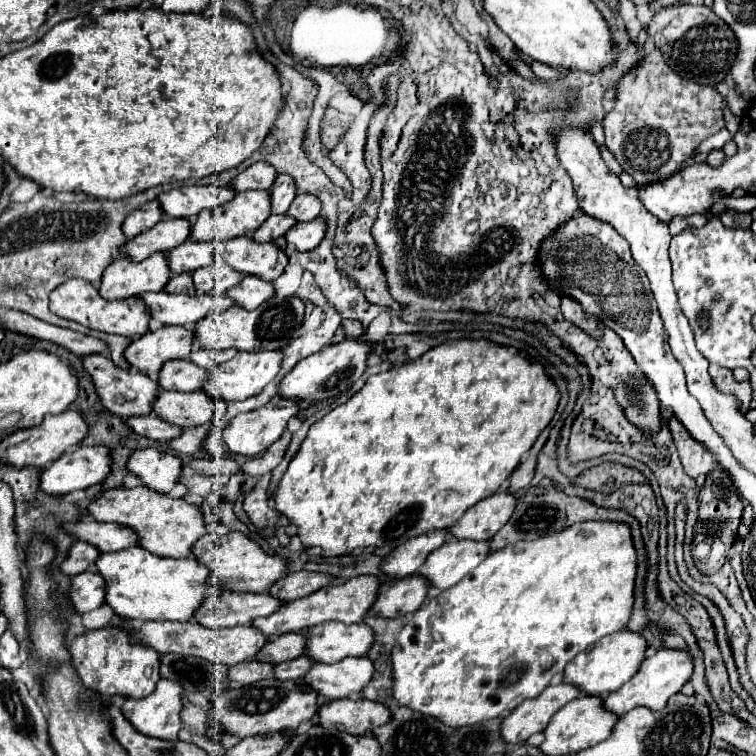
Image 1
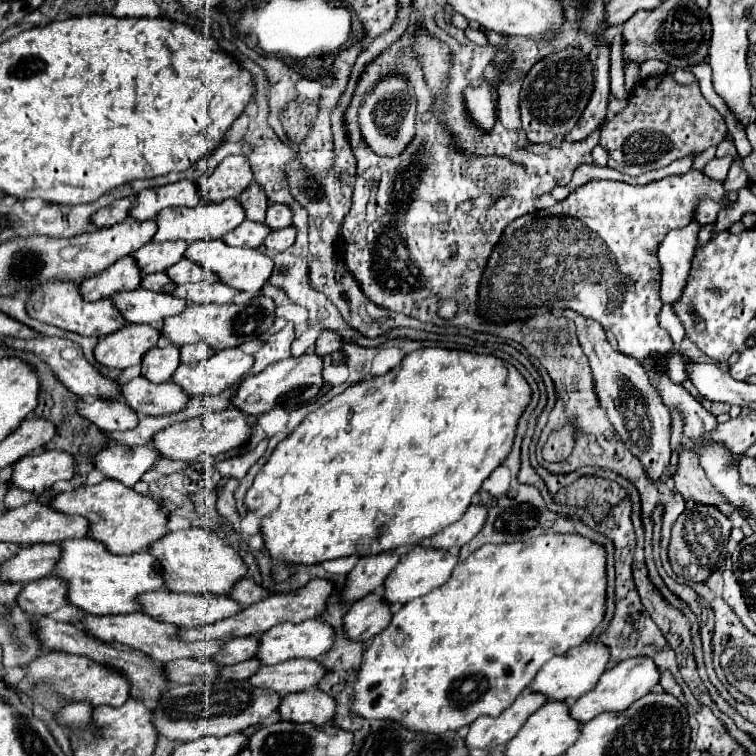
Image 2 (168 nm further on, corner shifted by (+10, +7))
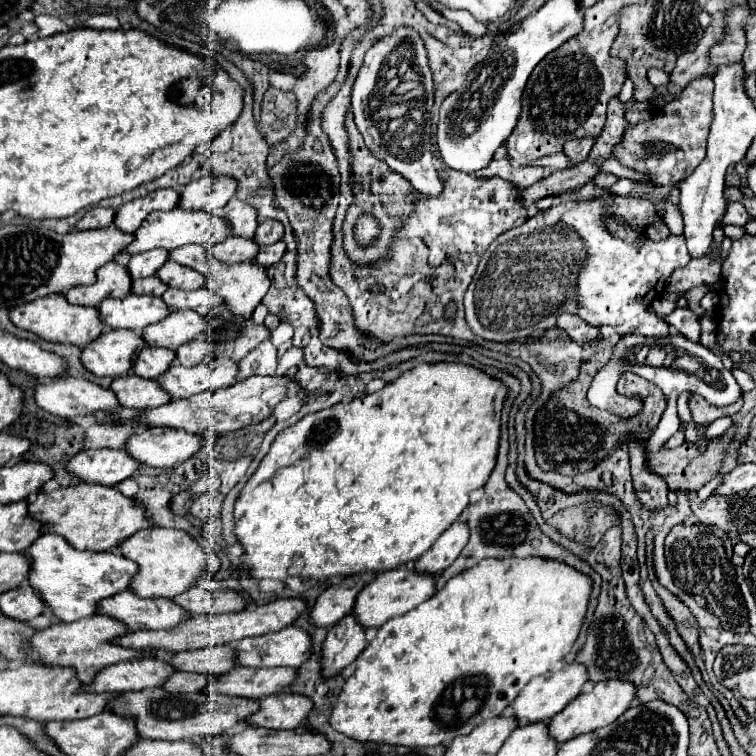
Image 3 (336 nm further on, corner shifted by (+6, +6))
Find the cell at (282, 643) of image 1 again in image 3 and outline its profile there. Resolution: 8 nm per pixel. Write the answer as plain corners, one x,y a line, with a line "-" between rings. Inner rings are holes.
230,646
186,650
168,656
166,662
172,664
172,668
178,672
194,672
194,674
208,674
208,676
218,676
236,666
234,652

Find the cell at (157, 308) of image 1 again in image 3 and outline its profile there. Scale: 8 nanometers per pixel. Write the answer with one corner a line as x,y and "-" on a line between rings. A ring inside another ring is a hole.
128,294
124,298
108,298
98,304
100,320
108,328
128,328
142,332
148,324
160,322
170,310
162,298

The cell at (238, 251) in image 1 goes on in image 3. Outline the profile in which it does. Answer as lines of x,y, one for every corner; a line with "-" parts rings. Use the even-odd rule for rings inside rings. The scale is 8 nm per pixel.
188,244
184,248
176,248
170,252
170,260
174,260
176,264
182,264
182,266
188,266
188,268
194,268
196,272
204,274
206,276
206,288
216,292
226,308
230,310
232,316
240,318
240,320
248,320
254,312
254,308
260,304
260,300
264,298
264,294
268,292
270,288
270,280
266,276
266,268
254,264
254,262
242,262
242,264
234,264
234,266
226,266
214,258
208,258
206,250
196,246
196,244

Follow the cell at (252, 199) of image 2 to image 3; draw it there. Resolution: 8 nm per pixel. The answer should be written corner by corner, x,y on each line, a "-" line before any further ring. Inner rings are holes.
232,198
224,208
222,218
228,222
230,230
234,236
244,236
244,238
252,238
258,226
256,220
256,210
250,208
248,204
240,202
238,198

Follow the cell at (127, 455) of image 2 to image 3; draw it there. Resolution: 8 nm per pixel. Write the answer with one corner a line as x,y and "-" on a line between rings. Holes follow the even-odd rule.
82,450
68,460
66,470
80,482
116,486
130,478
138,466
124,450

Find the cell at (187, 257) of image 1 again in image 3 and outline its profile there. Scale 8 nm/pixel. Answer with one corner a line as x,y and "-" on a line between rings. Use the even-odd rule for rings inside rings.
162,248
136,254
128,262
128,274
132,276
132,280
152,276
166,260
168,260
168,250
162,250

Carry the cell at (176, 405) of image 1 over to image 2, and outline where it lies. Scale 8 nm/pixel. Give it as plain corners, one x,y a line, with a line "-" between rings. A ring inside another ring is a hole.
136,377
128,383
120,383
122,393
126,397
126,403
138,413
138,415
170,415
186,409
190,397
184,393
184,389
178,387
178,383
152,383
144,377

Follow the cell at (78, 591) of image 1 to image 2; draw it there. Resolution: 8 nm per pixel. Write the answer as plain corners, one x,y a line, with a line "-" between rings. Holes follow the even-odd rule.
54,575
28,583
18,595
18,605
30,615
50,615
62,603
68,603
68,591
64,591
64,583

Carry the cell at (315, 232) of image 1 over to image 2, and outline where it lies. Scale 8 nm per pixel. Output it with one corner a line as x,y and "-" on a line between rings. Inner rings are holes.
284,227
284,231
272,231
266,239
264,245
270,251
284,251
296,241
296,227

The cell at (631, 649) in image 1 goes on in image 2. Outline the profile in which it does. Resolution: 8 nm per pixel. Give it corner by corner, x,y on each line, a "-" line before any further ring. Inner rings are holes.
592,639
582,643
580,647
574,647
566,651
564,655
552,657
534,677
530,683
530,689
536,693
544,693
548,699
558,699
558,701
572,701
578,699
580,695
588,693
600,679
600,675
606,671
606,665
610,661
610,651
608,645

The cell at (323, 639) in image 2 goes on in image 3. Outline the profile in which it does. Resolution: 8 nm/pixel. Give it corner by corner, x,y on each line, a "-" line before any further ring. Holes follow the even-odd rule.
288,626
280,632
244,638
232,644
232,648
238,666
298,668
310,656
310,636
296,626

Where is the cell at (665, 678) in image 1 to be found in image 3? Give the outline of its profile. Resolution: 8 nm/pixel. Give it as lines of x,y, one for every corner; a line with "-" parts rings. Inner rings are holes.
602,680
598,684
594,684
588,692
580,692
562,712
558,712
550,724
548,724
548,736
554,736
556,742
566,742
574,736
592,732
596,728
608,726
612,724
620,714
624,714
632,702
636,700
636,688
628,682
622,680

